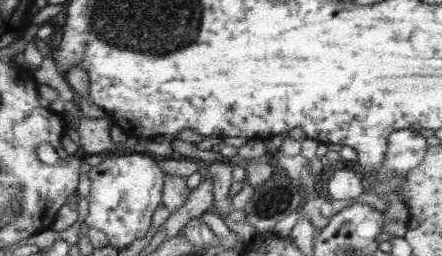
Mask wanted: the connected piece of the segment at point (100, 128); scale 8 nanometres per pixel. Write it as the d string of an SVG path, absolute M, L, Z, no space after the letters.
M83 114L78 119L80 122L76 129L80 135L78 146L81 146L82 150L93 155L116 149L115 143L110 138L110 129L114 125L112 120L108 117L87 118Z

